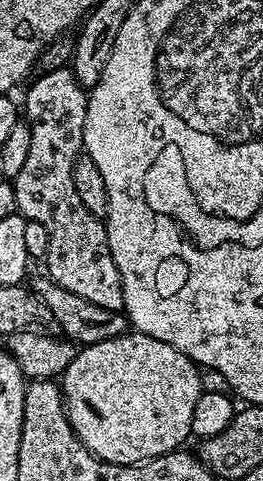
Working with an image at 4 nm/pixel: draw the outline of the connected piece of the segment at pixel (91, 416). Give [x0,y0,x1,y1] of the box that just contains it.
[61,330,203,464]

